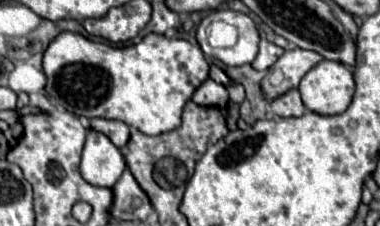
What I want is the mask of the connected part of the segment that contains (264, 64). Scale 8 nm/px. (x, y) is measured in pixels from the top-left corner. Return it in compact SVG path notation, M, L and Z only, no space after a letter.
M265 38L265 40L261 40L261 44L259 44L259 54L257 54L257 58L253 60L251 66L253 66L255 70L269 70L283 52L285 52L283 48L279 48L277 44L273 44L271 40Z

